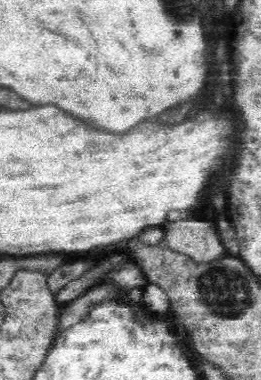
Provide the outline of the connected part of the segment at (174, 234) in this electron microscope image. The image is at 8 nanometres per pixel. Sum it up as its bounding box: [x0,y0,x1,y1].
[163,221,228,263]

